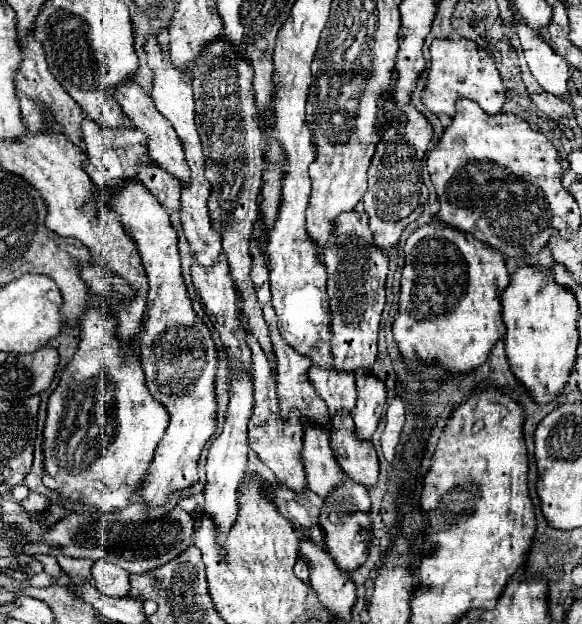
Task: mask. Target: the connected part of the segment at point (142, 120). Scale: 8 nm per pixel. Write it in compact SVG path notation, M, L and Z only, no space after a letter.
M128 82L128 84L120 86L120 88L116 90L114 98L116 98L116 102L122 106L124 114L134 122L134 126L136 126L138 130L142 130L142 132L150 138L150 158L152 158L152 162L156 162L156 166L160 166L162 170L166 170L168 174L172 174L176 180L188 182L188 164L186 164L186 158L184 158L182 142L180 142L180 138L176 136L172 124L156 110L152 98L146 96L136 82Z

